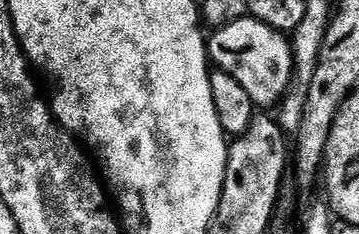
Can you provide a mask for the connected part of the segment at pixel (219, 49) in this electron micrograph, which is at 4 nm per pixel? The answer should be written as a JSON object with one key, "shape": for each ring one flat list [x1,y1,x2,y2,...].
{"shape":[[245,17,215,30,207,45,211,62,217,68,230,69,231,75,246,89,257,108,272,109,268,107,276,102,279,104,289,94,288,86,297,68,293,44,285,32,275,31,262,21]]}

